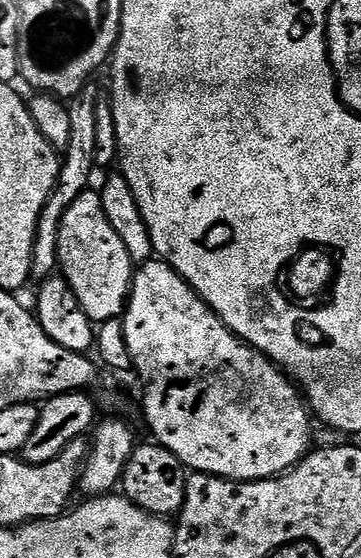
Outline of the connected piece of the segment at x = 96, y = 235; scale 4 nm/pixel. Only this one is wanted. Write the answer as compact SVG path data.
M90 189L82 193L67 209L67 217L63 217L63 225L59 229L59 271L71 285L79 305L92 319L94 324L106 323L109 319L121 319L127 310L129 293L133 289L133 272L135 264L127 253L127 245L119 241L119 233L107 221L107 213L103 209L103 201L96 190Z

